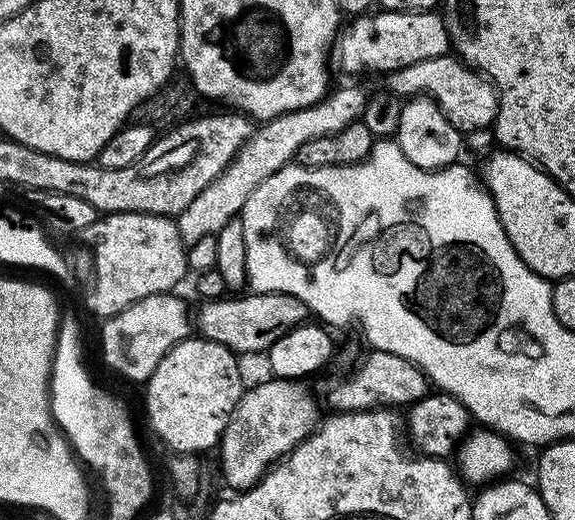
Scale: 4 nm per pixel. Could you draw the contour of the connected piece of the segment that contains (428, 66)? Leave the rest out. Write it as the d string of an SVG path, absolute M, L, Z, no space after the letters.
M449 53L432 60L420 60L420 64L405 66L403 70L395 70L389 78L389 89L395 95L426 95L441 108L447 120L463 135L469 136L473 130L482 130L485 126L486 129L493 127L494 117L498 115L498 92L494 89L494 83L485 74Z

